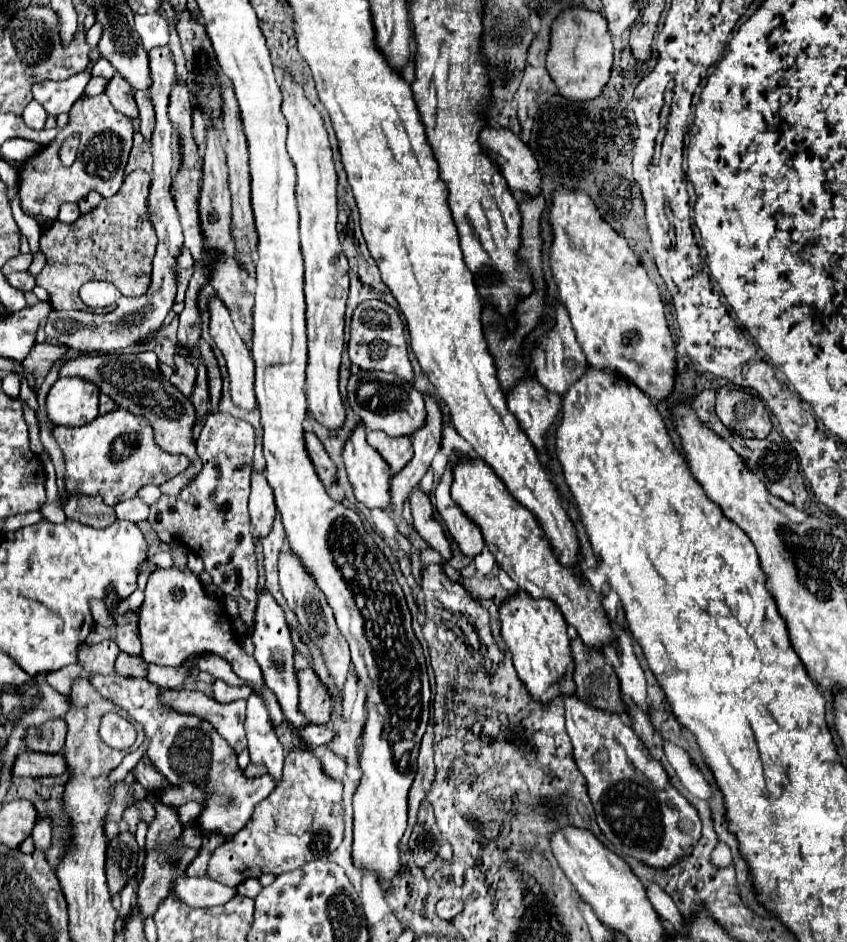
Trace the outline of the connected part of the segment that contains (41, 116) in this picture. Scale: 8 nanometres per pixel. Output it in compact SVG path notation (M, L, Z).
M31 101L23 111L23 121L31 129L43 129L45 119L47 119L47 111L37 101Z

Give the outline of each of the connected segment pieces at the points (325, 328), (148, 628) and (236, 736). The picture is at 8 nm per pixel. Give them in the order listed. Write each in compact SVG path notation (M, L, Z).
M283 77L283 115L289 123L287 151L297 169L297 205L301 229L301 253L305 259L305 303L307 303L307 405L309 413L325 427L337 429L343 425L345 409L337 389L339 361L343 351L343 321L345 301L349 291L347 259L343 257L337 237L337 175L331 159L331 147L319 111L307 101L303 89Z
M157 567L149 575L145 587L145 601L139 607L139 633L143 643L143 655L141 655L143 661L165 667L179 667L191 655L217 653L233 665L237 677L255 685L265 685L257 661L251 655L247 655L237 643L237 637L231 627L231 619L223 603L211 599L205 593L197 575L193 575L191 571Z
M173 691L173 711L197 715L213 725L213 729L233 747L233 751L239 755L245 745L245 701L231 701L231 703L219 703L213 697L207 697L199 691Z

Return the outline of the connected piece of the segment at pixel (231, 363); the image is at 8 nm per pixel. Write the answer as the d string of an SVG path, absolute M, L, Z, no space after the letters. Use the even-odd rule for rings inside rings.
M213 295L209 299L209 333L215 341L215 345L219 347L219 351L223 353L225 357L225 363L227 363L227 371L229 371L229 383L231 383L231 399L237 407L245 409L245 411L253 411L257 407L257 401L255 401L255 389L253 389L253 373L255 373L255 365L253 365L253 357L251 357L251 351L247 349L245 341L241 339L241 335L237 333L235 325L233 325L233 319L229 315L229 309L223 305L223 301Z

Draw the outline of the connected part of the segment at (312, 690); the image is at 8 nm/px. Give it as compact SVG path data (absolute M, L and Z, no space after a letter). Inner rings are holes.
M313 669L297 671L299 711L309 723L327 723L331 715L331 699Z

